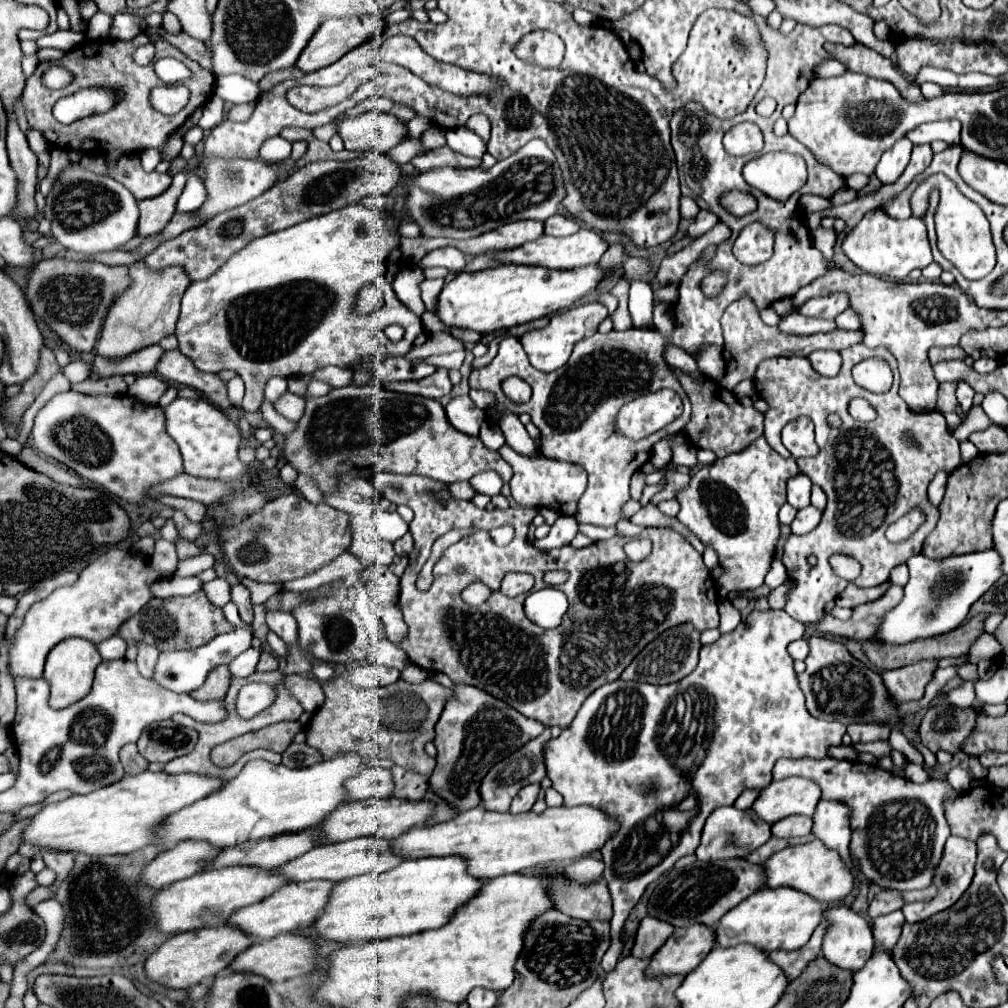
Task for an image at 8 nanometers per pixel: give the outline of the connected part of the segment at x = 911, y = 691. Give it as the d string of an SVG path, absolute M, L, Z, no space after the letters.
M921 660L911 666L901 666L883 672L883 680L893 700L897 702L921 700L925 694L925 686L931 680L935 668L937 668L937 660Z

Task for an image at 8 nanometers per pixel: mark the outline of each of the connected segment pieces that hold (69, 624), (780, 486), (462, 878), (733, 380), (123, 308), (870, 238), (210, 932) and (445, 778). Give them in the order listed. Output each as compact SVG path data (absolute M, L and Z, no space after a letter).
M109 550L99 560L91 562L79 580L71 586L57 588L47 598L35 602L25 614L25 622L9 650L11 676L41 676L49 650L65 638L85 638L93 644L117 634L119 626L135 616L151 598L151 586L165 580L169 574L157 572L149 558L135 556L127 550Z
M757 440L751 444L751 448L745 448L739 454L731 454L725 458L719 458L717 462L703 466L689 482L683 492L679 492L680 511L677 519L695 532L703 544L711 544L719 554L719 564L725 568L725 574L717 580L719 584L719 596L725 598L729 592L741 592L741 590L753 590L759 588L765 580L765 574L771 568L771 560L775 556L775 546L779 540L779 520L777 512L785 504L785 484L789 478L797 476L801 470L795 464L795 458L781 458L767 440Z
M429 856L405 860L399 868L383 874L363 874L337 882L325 914L315 922L319 938L335 942L383 940L393 936L409 936L415 932L441 928L457 908L475 898L487 880L471 876L463 856Z
M743 298L733 302L723 318L721 318L721 328L723 328L723 338L725 338L725 346L723 346L723 360L725 360L725 376L721 380L723 388L735 388L741 380L745 378L753 378L755 368L759 366L761 360L769 358L769 356L809 356L815 350L843 350L855 344L863 342L863 332L861 330L833 330L827 334L809 334L809 336L793 336L793 334L783 334L779 328L771 328L767 326L755 304L751 304L751 300Z
M135 262L129 266L131 272L131 286L123 292L115 306L111 306L103 334L97 344L97 354L107 358L123 358L133 354L145 346L157 344L161 338L175 332L177 316L179 316L179 302L185 294L191 280L181 268L167 268L163 272L151 272L143 262Z
M923 186L921 190L917 190L915 200L921 200L921 212L915 210L915 214L909 220L895 220L879 208L869 210L863 216L863 220L849 232L849 240L843 240L845 256L863 272L887 276L891 280L905 280L911 270L925 268L927 264L931 264L933 256L927 240L927 228L923 224L923 214L927 210L927 198L931 188L933 186Z
M219 926L219 928L201 928L191 932L181 932L171 936L161 948L157 948L145 962L145 972L151 980L169 986L169 988L191 988L207 978L215 978L225 970L239 952L247 950L255 940L239 928Z
M453 684L451 700L447 700L435 730L435 746L439 754L437 766L429 780L431 790L453 804L459 812L465 812L481 804L479 786L483 776L511 752L537 738L545 726L519 714L515 708L503 704L503 700L491 696L481 688L469 684Z

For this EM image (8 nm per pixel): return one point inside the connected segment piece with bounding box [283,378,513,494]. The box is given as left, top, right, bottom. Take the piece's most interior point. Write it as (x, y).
(357, 426)

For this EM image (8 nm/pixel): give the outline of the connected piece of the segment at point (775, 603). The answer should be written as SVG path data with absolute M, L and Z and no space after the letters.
M787 580L783 586L771 590L771 594L769 594L769 606L771 608L785 608L785 604L787 604L787 592L789 590L791 590L791 580Z

